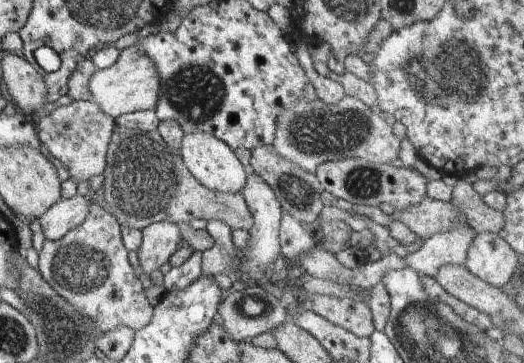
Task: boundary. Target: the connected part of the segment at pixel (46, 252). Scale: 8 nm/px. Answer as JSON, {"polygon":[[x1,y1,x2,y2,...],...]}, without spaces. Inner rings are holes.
{"polygon":[[93,201,86,220,80,226,74,227,61,239,44,241,39,251,37,270,63,299,76,308,75,312,82,316,84,322,91,326,95,325,101,334,106,335,110,330,115,330,122,324,138,330,150,324,155,307,150,305,146,299,145,289,142,287,142,282,134,275,127,252,121,237,121,226,118,219]]}

